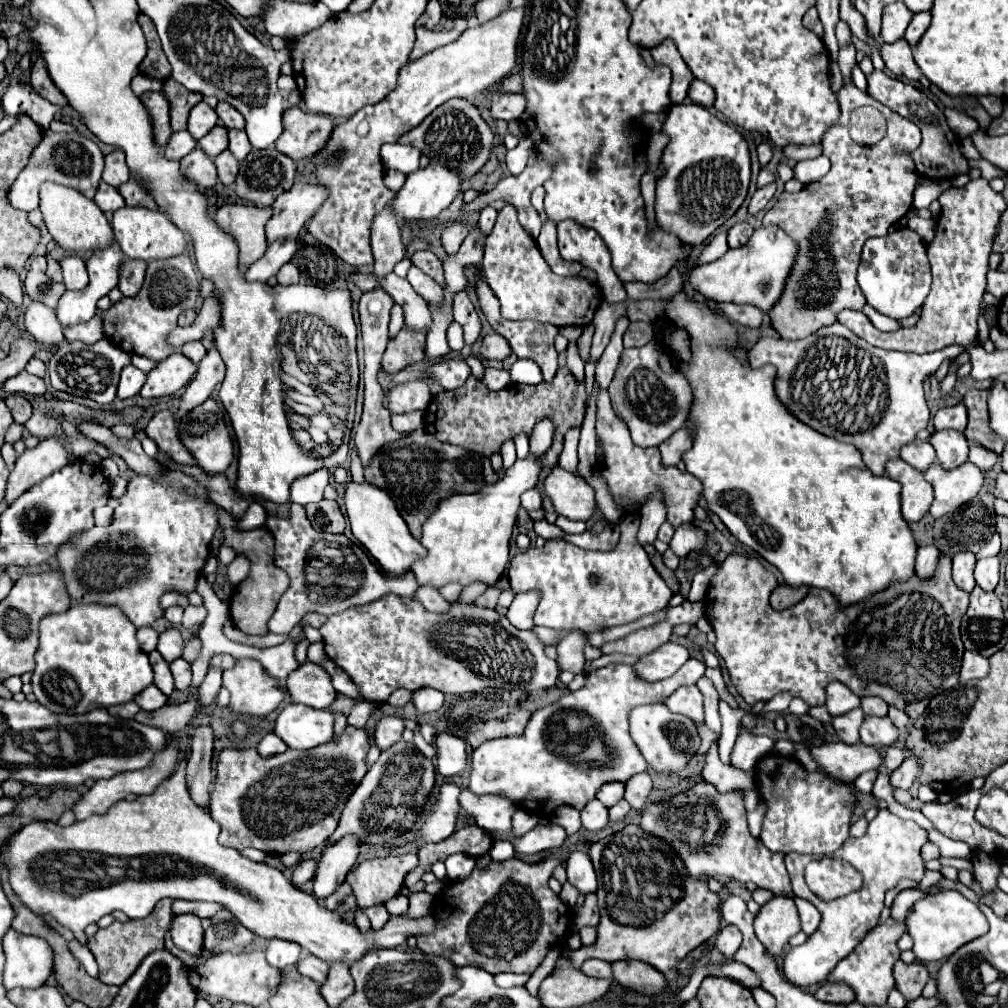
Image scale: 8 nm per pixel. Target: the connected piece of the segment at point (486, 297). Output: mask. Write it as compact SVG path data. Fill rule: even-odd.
M476 271L476 295L478 295L478 301L480 301L480 307L482 307L482 313L484 313L486 321L490 323L490 327L492 327L496 333L500 333L500 335L510 343L512 353L516 353L516 357L534 359L534 361L540 365L540 369L542 369L544 381L552 381L554 375L556 375L556 371L558 371L558 353L556 353L556 349L554 349L554 337L558 335L558 329L552 327L550 323L506 321L506 319L502 319L498 299L496 299L496 295L492 293L492 289L488 287L486 279L480 275L480 271Z

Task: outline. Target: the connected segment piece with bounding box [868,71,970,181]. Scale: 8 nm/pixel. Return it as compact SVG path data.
M874 71L872 75L868 75L868 93L874 99L878 99L880 103L888 105L892 111L900 113L902 117L914 121L920 127L922 145L912 153L912 159L916 163L918 173L924 175L924 179L932 179L932 181L952 179L956 175L962 175L962 173L970 171L968 159L960 155L958 141L956 141L954 133L948 129L948 123L946 123L946 117L944 117L942 109L938 109L938 105L934 101L930 101L920 89L916 89L910 83L904 83L900 79L888 77L882 71Z

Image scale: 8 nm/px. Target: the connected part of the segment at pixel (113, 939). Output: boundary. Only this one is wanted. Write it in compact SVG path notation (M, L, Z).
M162 899L160 903L156 903L154 911L144 917L144 919L130 919L126 923L112 923L106 929L100 929L90 941L88 947L94 953L98 967L100 967L100 975L98 979L108 983L108 985L122 985L126 983L126 979L136 971L136 967L142 963L142 959L156 949L164 947L164 935L166 929L172 921L172 899Z

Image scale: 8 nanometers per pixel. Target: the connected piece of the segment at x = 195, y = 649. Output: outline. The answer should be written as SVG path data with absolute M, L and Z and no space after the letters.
M192 635L192 639L184 645L184 653L182 653L182 657L184 657L188 663L194 663L194 661L198 659L198 655L200 655L200 647L202 647L200 637L198 637L198 635Z

